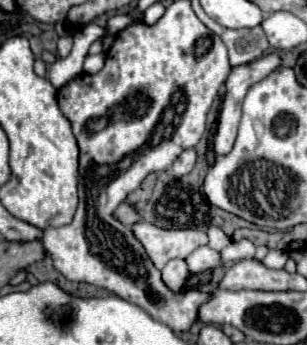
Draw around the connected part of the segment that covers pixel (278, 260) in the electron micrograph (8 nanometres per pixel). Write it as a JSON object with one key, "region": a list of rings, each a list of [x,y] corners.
{"region":[[[270,249],[270,253],[264,257],[262,263],[264,263],[266,267],[270,267],[270,269],[284,269],[286,261],[288,261],[288,253],[278,251],[278,249]]]}

